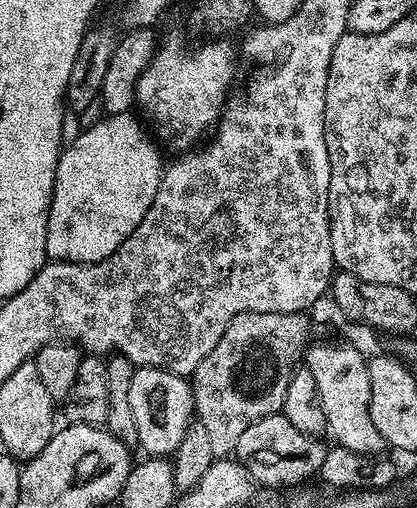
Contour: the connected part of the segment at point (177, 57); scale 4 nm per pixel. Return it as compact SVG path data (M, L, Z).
M170 36L165 43L163 40L157 46L156 56L152 58L150 65L140 74L136 82L136 107L143 122L165 148L168 146L170 150L176 151L172 153L187 153L193 150L209 134L210 128L219 120L221 111L230 99L228 90L236 79L237 48L231 47L227 43L229 40L224 37L216 37L208 42L212 43L200 43L197 47L187 47L182 36Z

